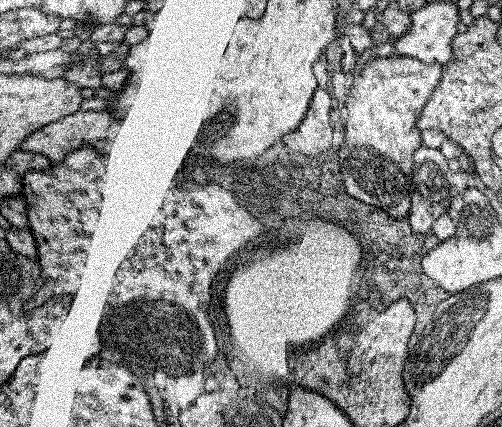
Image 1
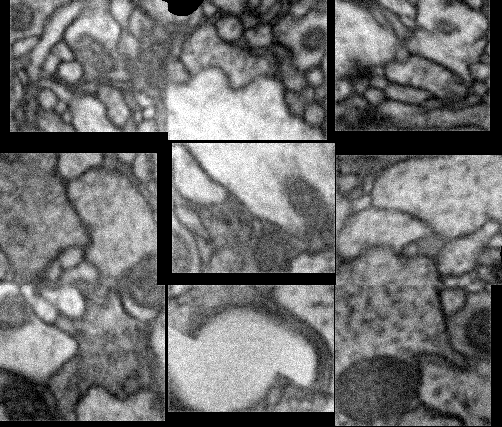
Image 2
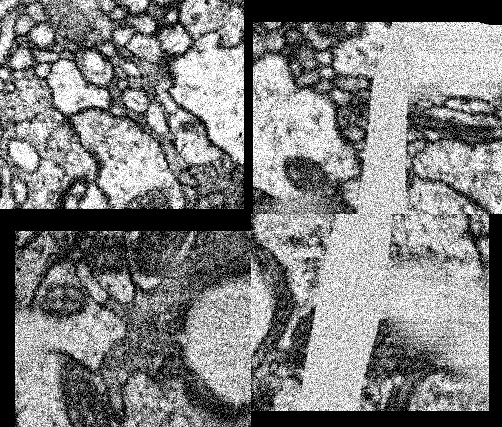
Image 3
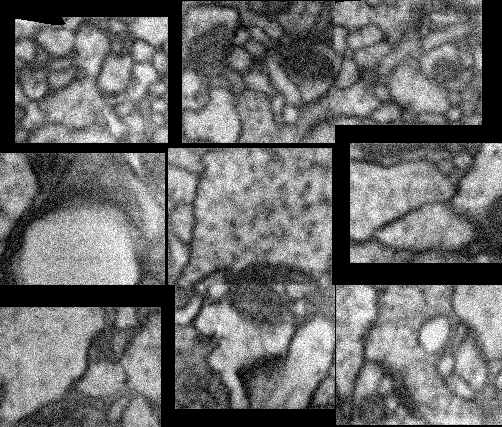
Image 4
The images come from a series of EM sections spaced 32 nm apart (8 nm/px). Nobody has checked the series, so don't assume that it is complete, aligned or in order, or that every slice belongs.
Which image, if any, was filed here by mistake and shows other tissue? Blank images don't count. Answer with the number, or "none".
none

